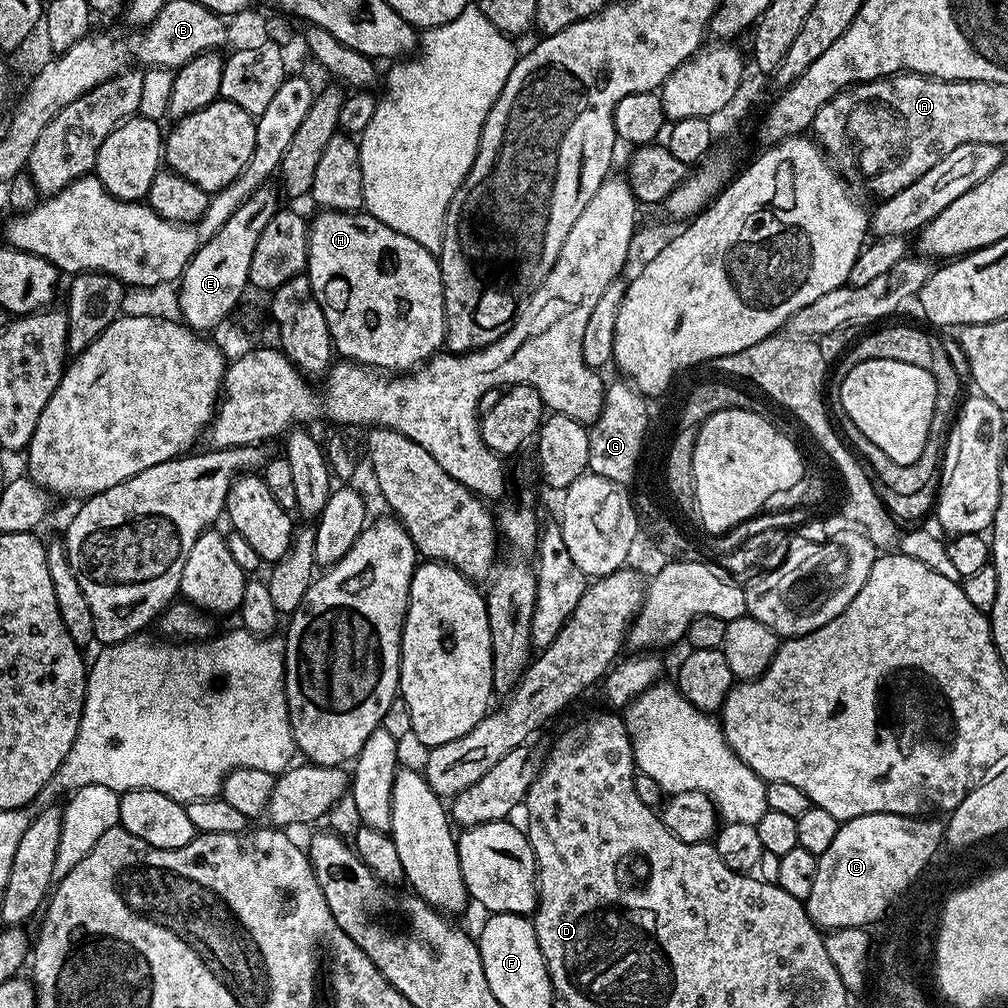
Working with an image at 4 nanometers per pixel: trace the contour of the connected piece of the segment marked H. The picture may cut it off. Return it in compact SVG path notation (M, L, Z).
M320 210L308 226L308 267L306 275L326 314L332 347L345 361L367 364L388 374L408 374L432 359L445 347L444 287L439 259L427 252L414 238L390 230L367 212L329 212Z

